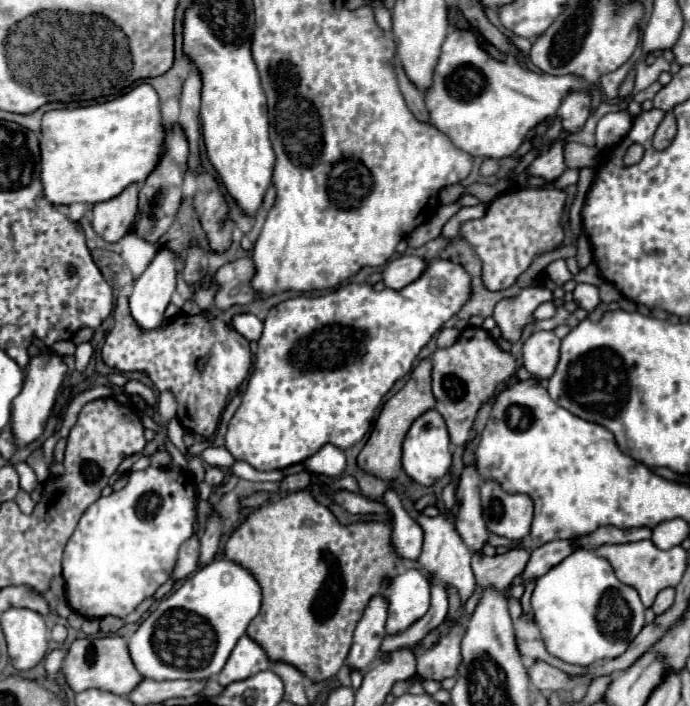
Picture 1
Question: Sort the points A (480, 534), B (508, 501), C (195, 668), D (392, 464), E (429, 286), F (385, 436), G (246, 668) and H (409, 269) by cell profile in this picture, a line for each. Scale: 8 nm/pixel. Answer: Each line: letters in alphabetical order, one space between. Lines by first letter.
A
B
C
D F
E
G
H

